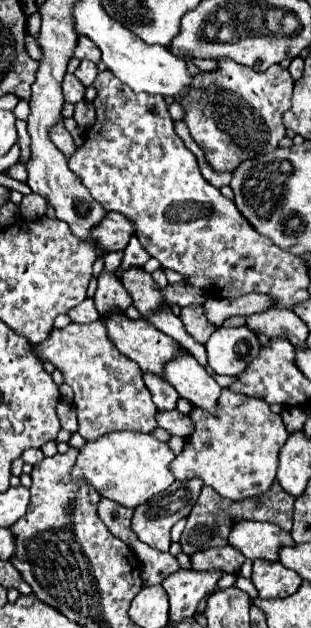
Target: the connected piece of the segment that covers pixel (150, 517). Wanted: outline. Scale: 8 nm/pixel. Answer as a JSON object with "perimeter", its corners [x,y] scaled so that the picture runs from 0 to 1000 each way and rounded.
{"perimeter":[[[608,764],[601,771],[576,771],[556,768],[537,780],[524,780],[518,787],[492,790],[486,796],[473,796],[466,803],[447,803],[447,809],[434,809],[428,815],[428,828],[421,828],[421,844],[441,850],[441,857],[466,866],[479,866],[486,873],[511,876],[511,879],[543,879],[550,869],[550,841],[614,815],[627,796],[640,793],[646,783],[640,764]]]}

